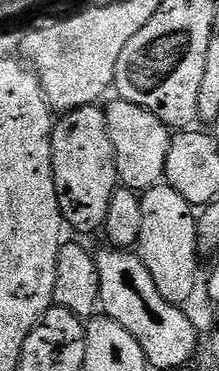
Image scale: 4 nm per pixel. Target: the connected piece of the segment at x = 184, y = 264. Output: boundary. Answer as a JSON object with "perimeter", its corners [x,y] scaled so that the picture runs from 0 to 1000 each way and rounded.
{"perimeter":[[[749,491],[712,496],[699,507],[676,507],[667,518],[639,520],[644,566],[653,588],[635,606],[635,642],[616,660],[626,693],[671,717],[689,749],[708,749],[708,771],[744,803],[763,803],[772,819],[813,825],[858,822],[858,809],[877,803],[881,784],[904,784],[909,744],[900,755],[900,582],[890,580],[886,553],[836,534],[836,523],[799,515],[776,496]]]}

